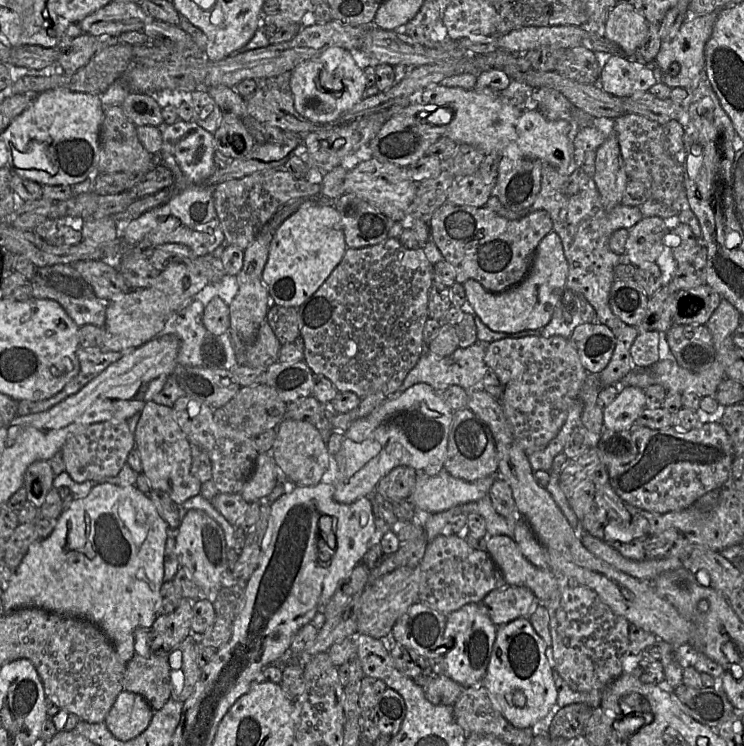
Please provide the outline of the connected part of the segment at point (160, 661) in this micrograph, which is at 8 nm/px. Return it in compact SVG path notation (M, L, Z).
M150 630L146 639L141 636L141 641L135 642L135 654L126 664L123 689L144 697L154 711L160 710L171 698L170 653L162 637Z

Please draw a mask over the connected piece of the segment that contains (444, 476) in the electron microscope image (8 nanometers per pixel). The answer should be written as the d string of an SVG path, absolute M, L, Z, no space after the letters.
M445 470L435 476L418 473L409 499L416 509L430 513L442 512L488 495L498 476L496 473L474 482L467 482L451 476Z

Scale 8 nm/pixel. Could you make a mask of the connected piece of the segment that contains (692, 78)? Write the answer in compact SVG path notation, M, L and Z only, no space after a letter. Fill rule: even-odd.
M715 11L702 16L689 16L672 40L662 41L654 64L662 72L662 82L670 89L679 87L691 91L698 84L705 71L705 45L712 34L718 13L719 11ZM673 62L679 63L680 66L679 74L676 76L668 74L668 68Z

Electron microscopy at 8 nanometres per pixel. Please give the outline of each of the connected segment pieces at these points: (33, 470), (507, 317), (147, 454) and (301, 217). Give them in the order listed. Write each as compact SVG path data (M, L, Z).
M38 460L29 465L23 484L27 500L40 508L47 494L53 488L54 478L55 475L48 460Z
M554 231L538 244L531 267L524 279L501 293L491 293L476 280L469 279L463 286L469 307L483 324L496 332L515 333L541 330L551 320L556 304L561 301L568 277L568 262L562 242Z
M147 402L134 435L142 473L152 489L166 492L178 506L201 493L202 483L192 472L190 442L175 421L171 407Z
M309 208L291 214L273 233L268 260L262 273L262 281L268 289L271 304L294 308L302 306L342 261L346 249L338 208Z

